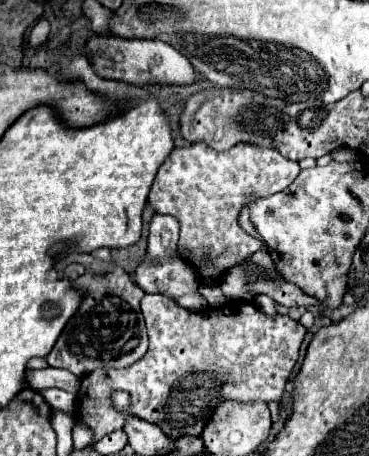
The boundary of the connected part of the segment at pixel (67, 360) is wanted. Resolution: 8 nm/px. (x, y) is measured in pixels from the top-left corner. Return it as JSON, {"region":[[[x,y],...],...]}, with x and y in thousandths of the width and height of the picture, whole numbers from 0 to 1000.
{"region":[[[314,581],[293,603],[244,599],[244,616],[211,616],[206,634],[233,638],[228,656],[130,774],[130,800],[228,827],[255,809],[331,809],[385,787],[401,770],[396,713],[379,686],[390,638],[358,621],[352,603]]]}

